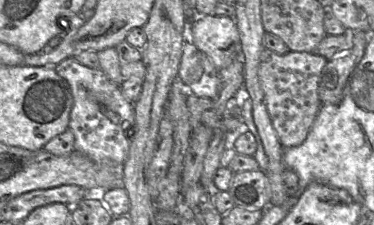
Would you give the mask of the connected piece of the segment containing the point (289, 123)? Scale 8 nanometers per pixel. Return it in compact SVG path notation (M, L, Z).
M263 48L258 76L265 104L278 139L284 148L301 144L321 107L318 95L320 75L327 59L317 53L288 50L277 53Z

